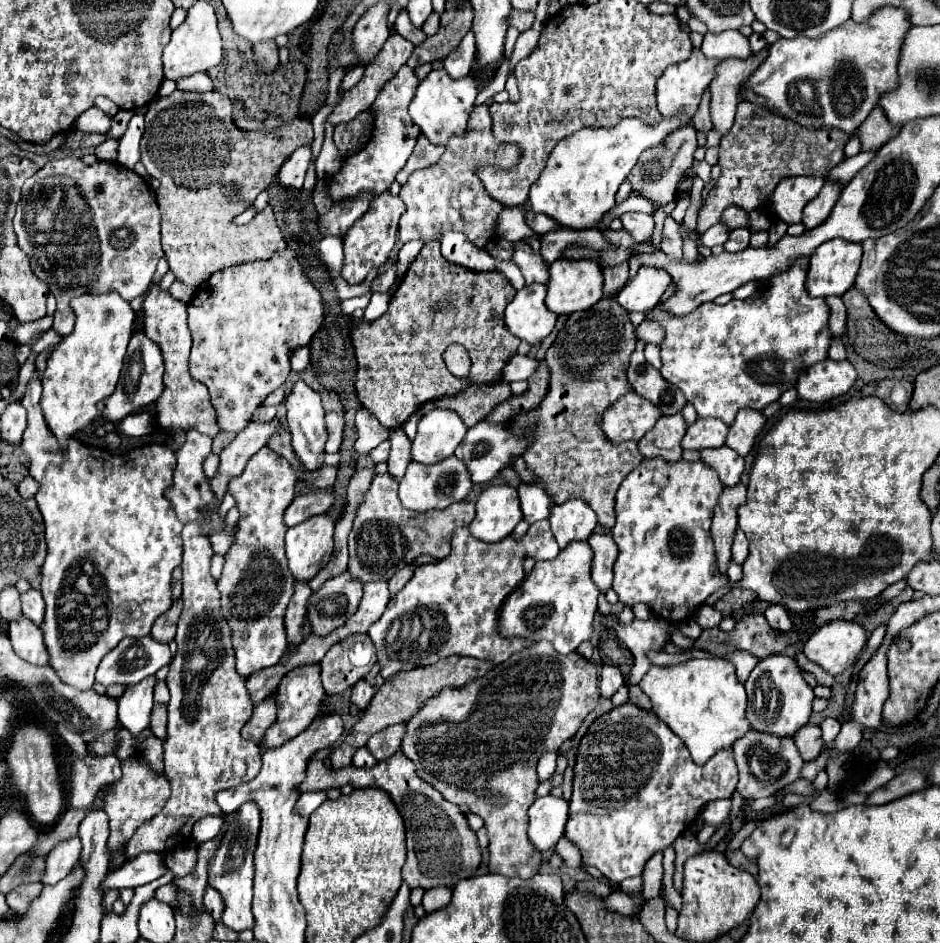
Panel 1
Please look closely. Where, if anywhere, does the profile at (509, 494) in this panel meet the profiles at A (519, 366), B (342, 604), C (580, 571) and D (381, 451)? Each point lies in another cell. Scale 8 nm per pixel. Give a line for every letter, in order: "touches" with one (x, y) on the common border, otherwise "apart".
A: apart
B: apart
C: apart
D: apart

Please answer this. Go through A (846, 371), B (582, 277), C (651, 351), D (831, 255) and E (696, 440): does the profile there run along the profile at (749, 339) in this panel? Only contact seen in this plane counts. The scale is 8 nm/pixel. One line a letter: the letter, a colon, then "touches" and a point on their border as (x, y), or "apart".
A: touches (807, 368)
B: apart
C: touches (660, 357)
D: touches (806, 280)
E: touches (715, 417)

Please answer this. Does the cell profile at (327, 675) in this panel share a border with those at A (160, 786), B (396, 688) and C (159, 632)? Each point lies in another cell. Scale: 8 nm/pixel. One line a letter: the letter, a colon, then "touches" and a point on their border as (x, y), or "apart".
A: apart
B: apart
C: apart

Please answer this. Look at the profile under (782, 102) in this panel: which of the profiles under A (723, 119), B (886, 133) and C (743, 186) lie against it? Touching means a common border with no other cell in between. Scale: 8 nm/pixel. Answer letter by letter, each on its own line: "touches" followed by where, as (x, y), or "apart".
A: touches (749, 75)
B: touches (866, 118)
C: touches (805, 125)

